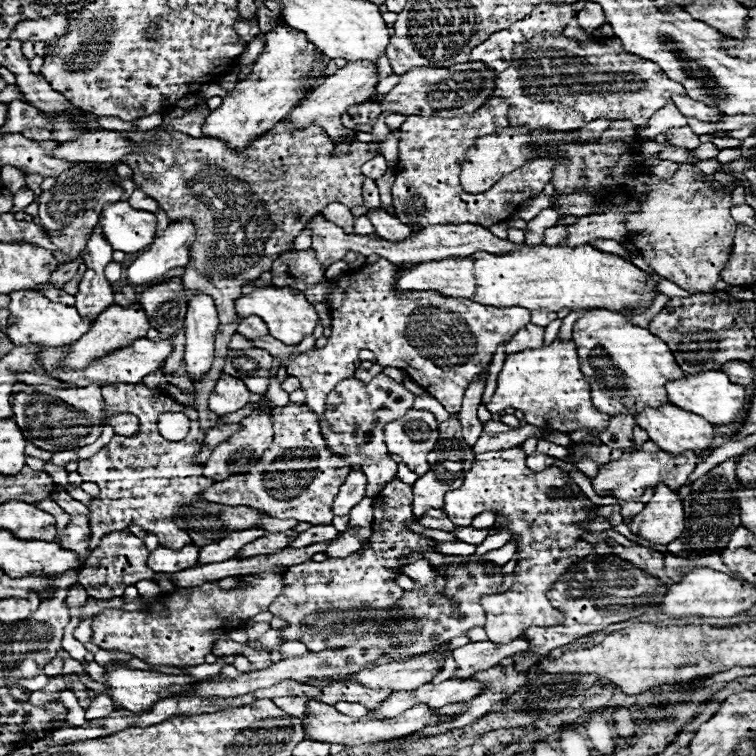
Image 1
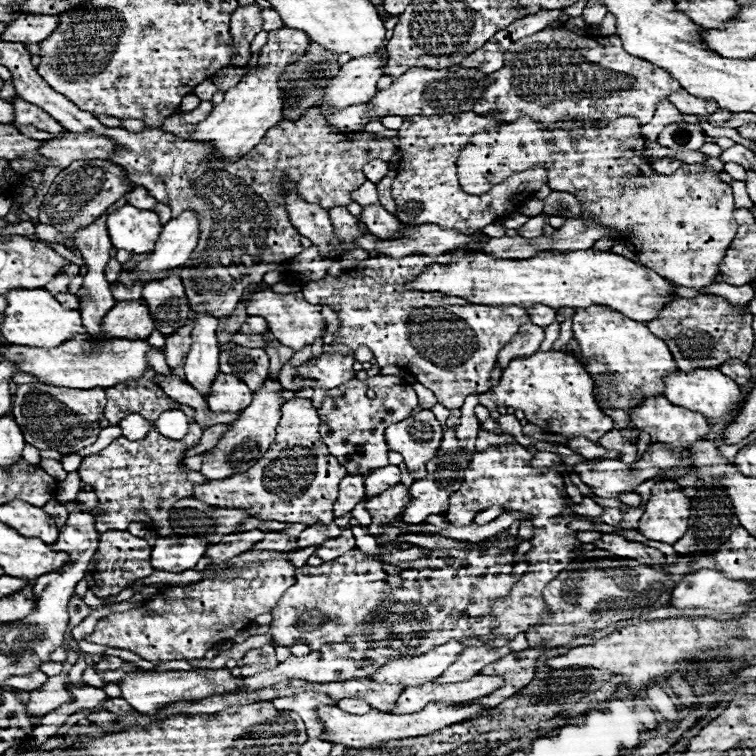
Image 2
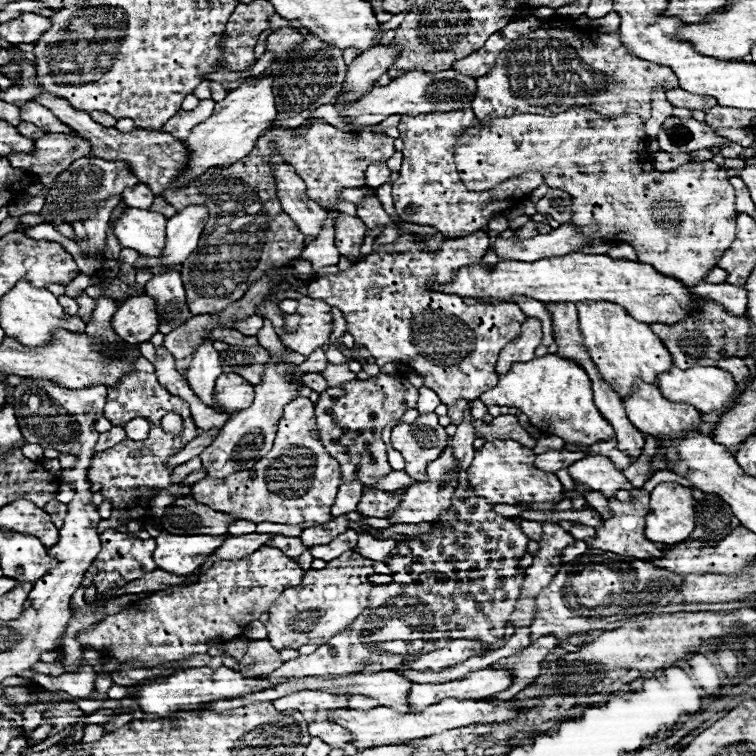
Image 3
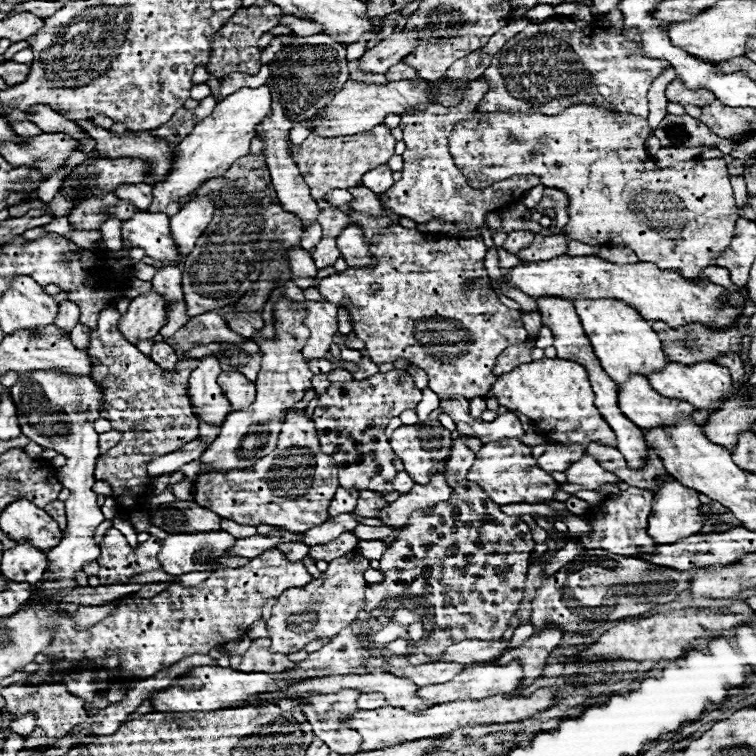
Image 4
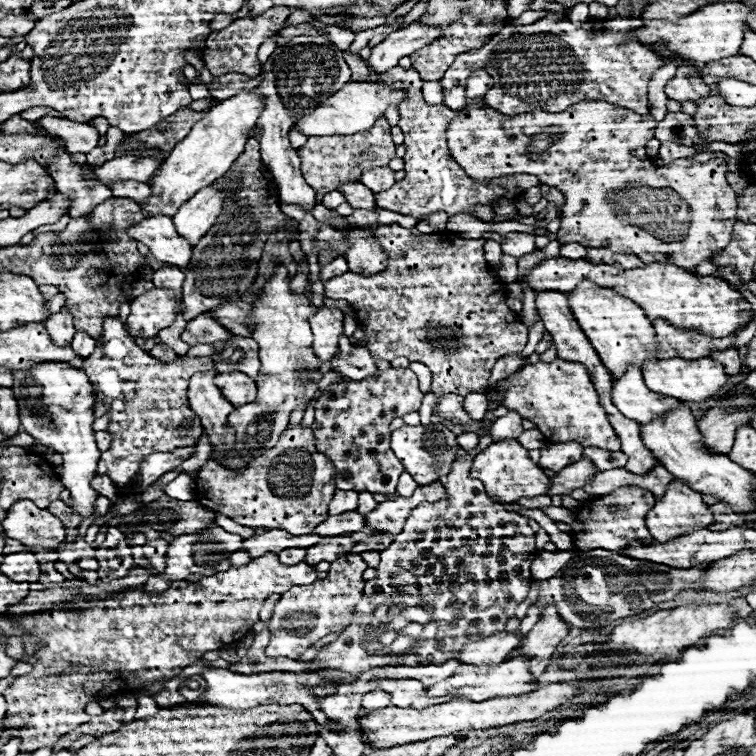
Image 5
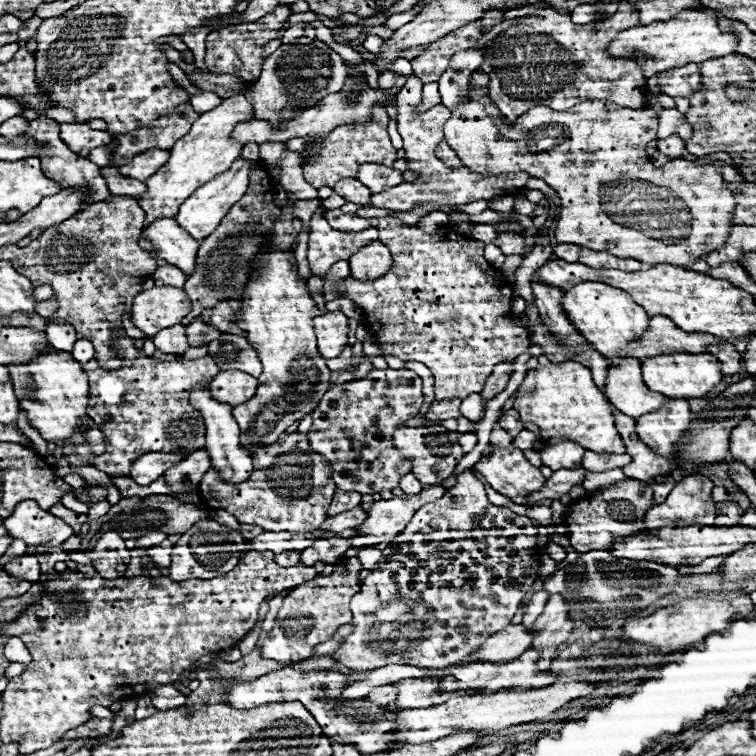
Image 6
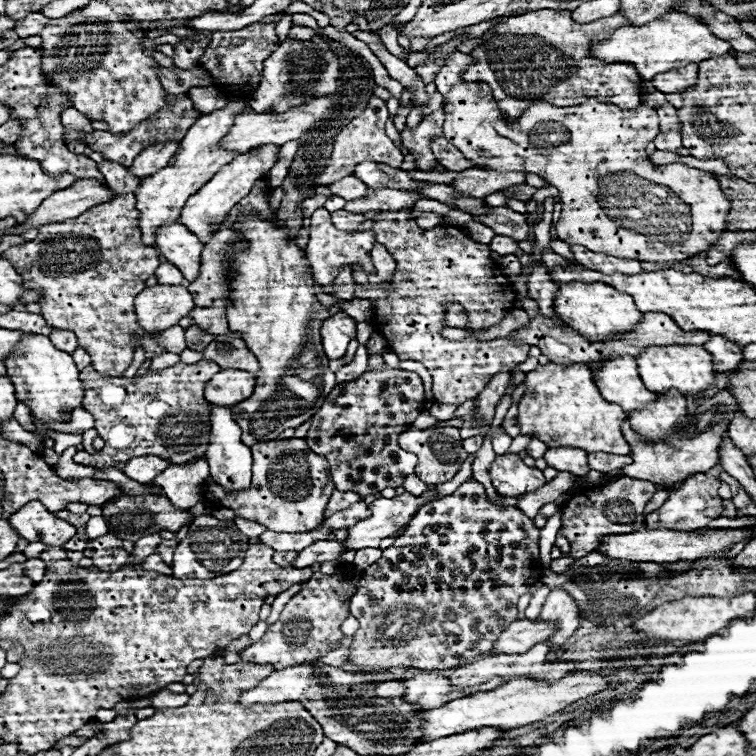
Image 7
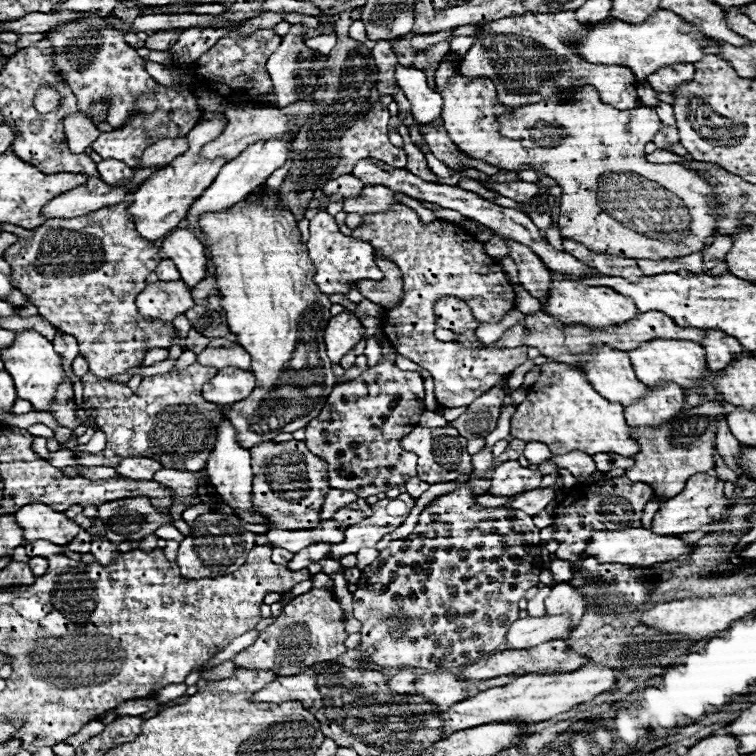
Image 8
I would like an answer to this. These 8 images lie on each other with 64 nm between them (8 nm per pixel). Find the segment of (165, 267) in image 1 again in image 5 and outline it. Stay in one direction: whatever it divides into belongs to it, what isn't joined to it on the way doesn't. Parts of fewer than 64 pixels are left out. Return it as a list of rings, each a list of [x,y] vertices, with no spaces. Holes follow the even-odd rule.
[[[212,186],[198,190],[174,214],[172,222],[176,226],[176,232],[184,240],[188,240],[188,244],[194,246],[212,228],[214,220],[222,210],[222,202],[226,196],[228,196],[226,190],[216,190]]]

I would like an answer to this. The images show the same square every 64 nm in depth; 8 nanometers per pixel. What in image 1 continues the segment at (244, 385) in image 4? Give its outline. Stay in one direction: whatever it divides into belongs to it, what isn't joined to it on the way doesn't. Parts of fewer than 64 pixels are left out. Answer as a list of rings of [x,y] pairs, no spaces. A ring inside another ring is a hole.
[[[224,374],[222,378],[218,378],[216,388],[210,394],[208,408],[214,414],[224,416],[224,414],[230,414],[230,412],[244,408],[248,402],[250,402],[250,390],[244,386],[244,382]]]

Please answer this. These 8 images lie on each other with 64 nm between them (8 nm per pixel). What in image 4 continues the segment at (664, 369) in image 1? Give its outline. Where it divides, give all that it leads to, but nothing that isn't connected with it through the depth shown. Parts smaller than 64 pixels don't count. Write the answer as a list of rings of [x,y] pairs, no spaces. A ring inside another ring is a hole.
[[[612,298],[574,300],[574,306],[584,326],[584,332],[590,338],[592,350],[600,360],[602,370],[616,382],[616,386],[622,386],[632,374],[648,376],[656,370],[662,370],[668,364],[658,334],[652,330],[650,322],[636,314],[632,306]]]

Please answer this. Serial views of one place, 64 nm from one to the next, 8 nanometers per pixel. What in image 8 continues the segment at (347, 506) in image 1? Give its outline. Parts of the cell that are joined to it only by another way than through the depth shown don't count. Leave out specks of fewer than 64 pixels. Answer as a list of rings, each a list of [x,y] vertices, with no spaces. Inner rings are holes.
[[[332,488],[332,490],[326,494],[326,500],[324,500],[320,518],[332,518],[332,514],[336,514],[336,510],[340,510],[340,506],[348,506],[348,504],[352,504],[356,498],[358,498],[358,496],[352,494],[352,492],[342,492],[342,490]]]

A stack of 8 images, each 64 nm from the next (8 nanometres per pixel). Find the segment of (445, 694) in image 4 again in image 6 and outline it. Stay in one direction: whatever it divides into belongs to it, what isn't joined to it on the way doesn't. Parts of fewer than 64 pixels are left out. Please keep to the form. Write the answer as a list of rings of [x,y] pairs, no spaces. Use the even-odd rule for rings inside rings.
[[[526,650],[520,658],[514,658],[504,664],[492,664],[492,662],[470,662],[456,666],[450,676],[440,680],[442,692],[454,692],[454,690],[466,690],[472,688],[478,694],[492,694],[496,690],[530,690],[530,688],[542,688],[546,684],[552,684],[554,678],[548,676],[548,672],[538,672],[534,666],[538,662],[538,650]]]

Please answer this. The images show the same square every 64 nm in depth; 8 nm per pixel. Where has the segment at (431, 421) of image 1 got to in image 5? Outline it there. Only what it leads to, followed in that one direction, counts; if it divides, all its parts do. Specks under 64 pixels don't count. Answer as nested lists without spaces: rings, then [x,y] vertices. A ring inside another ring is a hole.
[[[428,424],[428,426],[402,426],[392,432],[392,450],[404,464],[406,472],[416,478],[420,484],[436,482],[448,474],[450,464],[454,462],[458,444],[456,434],[452,434],[444,424]]]

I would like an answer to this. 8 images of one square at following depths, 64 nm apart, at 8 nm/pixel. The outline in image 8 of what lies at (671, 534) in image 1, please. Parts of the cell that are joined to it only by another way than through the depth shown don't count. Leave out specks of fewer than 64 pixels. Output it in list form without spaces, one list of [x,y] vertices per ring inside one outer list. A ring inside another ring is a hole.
[[[694,474],[680,494],[662,502],[660,510],[652,518],[650,528],[656,530],[656,534],[684,534],[700,530],[704,524],[710,524],[714,520],[720,520],[722,514],[728,510],[728,504],[734,502],[722,494],[722,488],[724,482],[720,478],[708,474]]]

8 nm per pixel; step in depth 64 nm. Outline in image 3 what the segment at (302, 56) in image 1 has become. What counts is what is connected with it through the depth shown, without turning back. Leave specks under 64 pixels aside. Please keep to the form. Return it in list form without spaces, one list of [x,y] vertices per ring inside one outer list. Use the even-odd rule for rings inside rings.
[[[286,26],[268,36],[266,50],[274,54],[274,62],[280,62],[280,58],[284,58],[284,54],[288,54],[288,50],[296,50],[296,46],[300,46],[302,40],[304,40],[304,36],[298,30]],[[266,74],[254,84],[240,84],[230,90],[222,102],[214,106],[214,112],[208,120],[196,124],[190,136],[184,140],[190,150],[190,168],[178,178],[178,182],[188,182],[204,174],[212,166],[232,166],[246,154],[250,154],[256,140],[272,126],[276,120],[276,102],[272,92],[272,76]]]

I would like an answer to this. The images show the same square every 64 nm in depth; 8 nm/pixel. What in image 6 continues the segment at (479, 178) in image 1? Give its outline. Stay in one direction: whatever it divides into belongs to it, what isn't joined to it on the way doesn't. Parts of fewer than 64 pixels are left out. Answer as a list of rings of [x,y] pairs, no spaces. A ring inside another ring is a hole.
[[[468,88],[468,102],[458,106],[456,110],[452,110],[452,116],[448,118],[448,122],[444,124],[444,134],[446,134],[446,142],[450,144],[450,148],[458,154],[458,158],[462,160],[462,164],[466,168],[470,168],[472,172],[476,174],[482,174],[482,176],[500,176],[500,174],[508,174],[508,172],[528,172],[530,176],[534,178],[540,178],[544,180],[548,186],[552,186],[562,204],[560,204],[560,218],[558,218],[558,226],[556,226],[556,242],[560,244],[578,244],[578,246],[588,246],[590,250],[606,250],[610,254],[616,254],[620,258],[640,258],[640,262],[646,262],[646,264],[656,264],[656,262],[668,262],[668,264],[674,264],[674,266],[690,266],[694,262],[698,262],[700,258],[708,256],[710,252],[718,250],[724,246],[726,238],[728,238],[728,230],[732,230],[732,214],[734,214],[734,194],[724,186],[724,178],[720,174],[720,168],[722,168],[722,162],[714,162],[714,164],[696,164],[690,160],[677,158],[664,165],[664,168],[654,168],[650,162],[642,160],[646,158],[646,147],[651,140],[657,139],[658,118],[656,114],[646,108],[646,110],[624,110],[612,102],[588,102],[588,106],[572,106],[572,110],[562,110],[562,112],[556,112],[556,110],[550,110],[546,106],[534,106],[530,108],[526,114],[522,114],[518,120],[514,122],[508,122],[500,110],[490,102],[488,98],[488,88]]]

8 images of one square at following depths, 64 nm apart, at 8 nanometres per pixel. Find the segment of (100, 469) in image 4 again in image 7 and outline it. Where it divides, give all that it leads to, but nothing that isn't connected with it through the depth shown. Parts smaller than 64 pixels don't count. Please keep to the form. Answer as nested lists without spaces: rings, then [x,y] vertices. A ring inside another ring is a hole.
[[[200,360],[196,364],[178,362],[160,372],[148,370],[144,376],[134,378],[104,378],[92,366],[86,366],[80,374],[84,382],[84,408],[96,418],[96,430],[106,442],[100,450],[100,464],[88,466],[122,470],[130,458],[144,454],[164,456],[170,464],[184,464],[200,456],[208,444],[210,430],[202,390],[218,370],[214,362]]]

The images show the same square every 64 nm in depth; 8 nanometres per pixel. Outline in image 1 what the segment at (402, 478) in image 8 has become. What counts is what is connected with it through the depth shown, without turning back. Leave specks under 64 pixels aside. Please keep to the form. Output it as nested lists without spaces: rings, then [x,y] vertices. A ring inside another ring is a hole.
[[[378,374],[370,382],[346,378],[344,382],[338,382],[336,388],[328,394],[326,412],[320,420],[320,432],[334,454],[346,458],[352,468],[360,468],[368,458],[378,460],[388,456],[382,428],[388,422],[400,418],[406,410],[412,408],[412,404],[414,394],[384,374]]]

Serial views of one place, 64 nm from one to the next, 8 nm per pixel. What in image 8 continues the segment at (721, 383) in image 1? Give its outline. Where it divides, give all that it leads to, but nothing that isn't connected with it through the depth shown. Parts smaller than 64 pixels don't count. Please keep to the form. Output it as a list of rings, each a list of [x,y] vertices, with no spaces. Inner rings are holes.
[[[650,340],[644,342],[640,348],[630,352],[632,366],[640,382],[650,388],[658,388],[664,384],[678,384],[680,388],[694,388],[704,386],[708,380],[708,362],[706,352],[700,344],[688,340]]]

